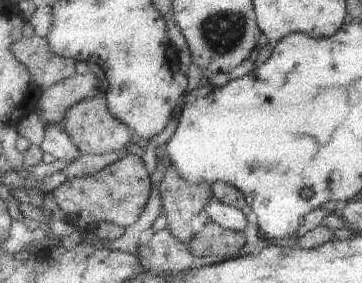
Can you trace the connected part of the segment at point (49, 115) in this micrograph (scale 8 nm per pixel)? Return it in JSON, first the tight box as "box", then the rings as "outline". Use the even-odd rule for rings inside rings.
{"box":[39,72,101,124],"outline":[[[94,72],[75,74],[73,77],[60,81],[57,85],[43,90],[43,97],[39,100],[39,114],[48,123],[63,124],[65,113],[86,99],[93,99],[101,95],[99,92],[99,78]]]}

